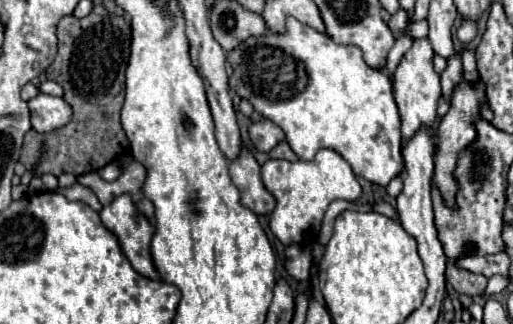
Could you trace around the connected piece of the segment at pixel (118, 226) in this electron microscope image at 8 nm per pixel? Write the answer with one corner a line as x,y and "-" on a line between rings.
128,195
116,197
110,205
100,211
100,219
106,229
110,229
128,257
130,265
144,277
158,279
158,271
152,263
150,239
154,235
154,225
136,211

